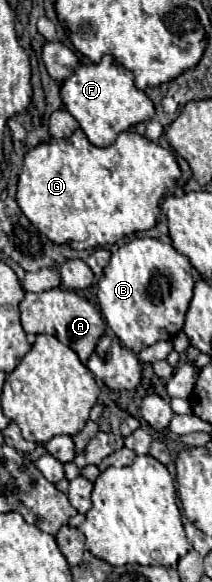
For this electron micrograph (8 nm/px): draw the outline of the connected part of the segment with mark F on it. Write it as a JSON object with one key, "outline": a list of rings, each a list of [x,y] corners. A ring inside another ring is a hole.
{"outline":[[[103,57],[101,63],[81,65],[63,85],[61,85],[61,99],[65,109],[77,119],[79,127],[87,135],[87,139],[97,147],[109,147],[119,133],[127,131],[129,127],[149,121],[155,115],[151,99],[135,87],[133,73],[119,65],[113,57]]]}

